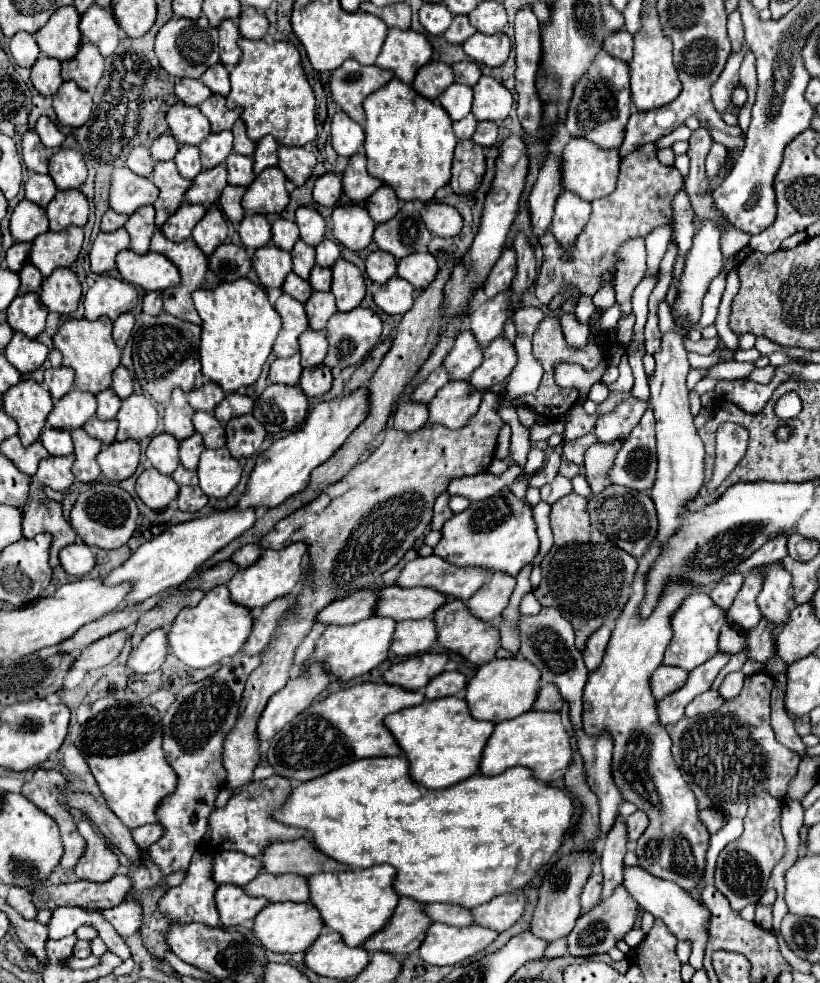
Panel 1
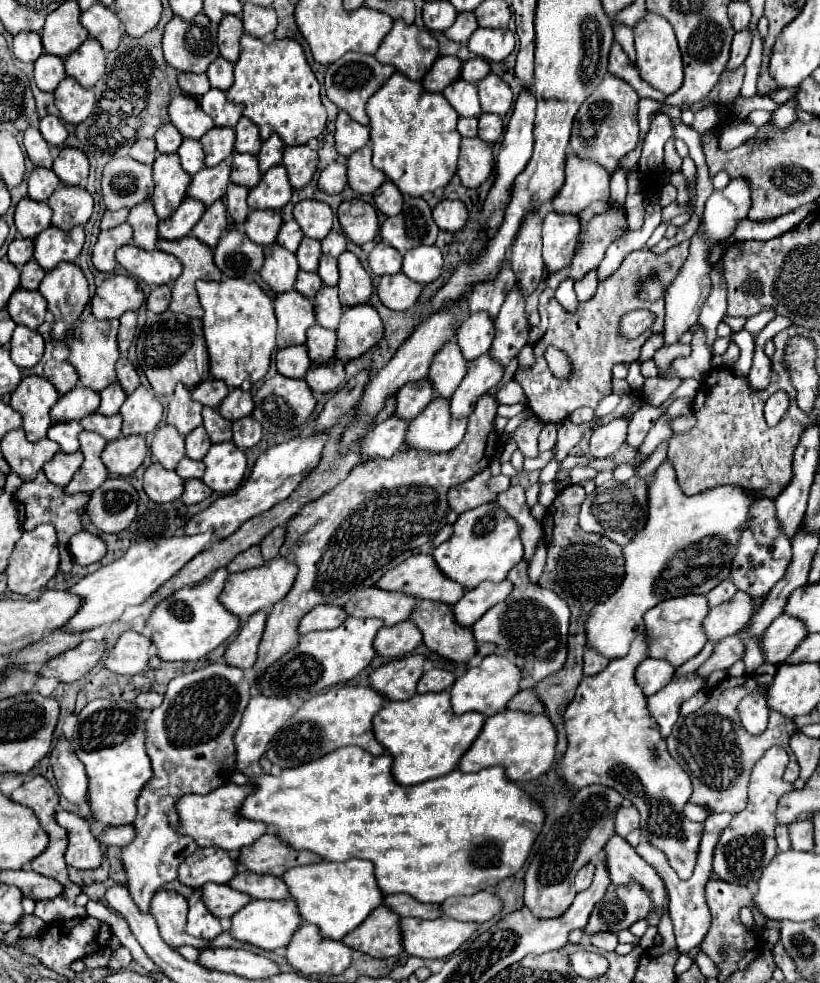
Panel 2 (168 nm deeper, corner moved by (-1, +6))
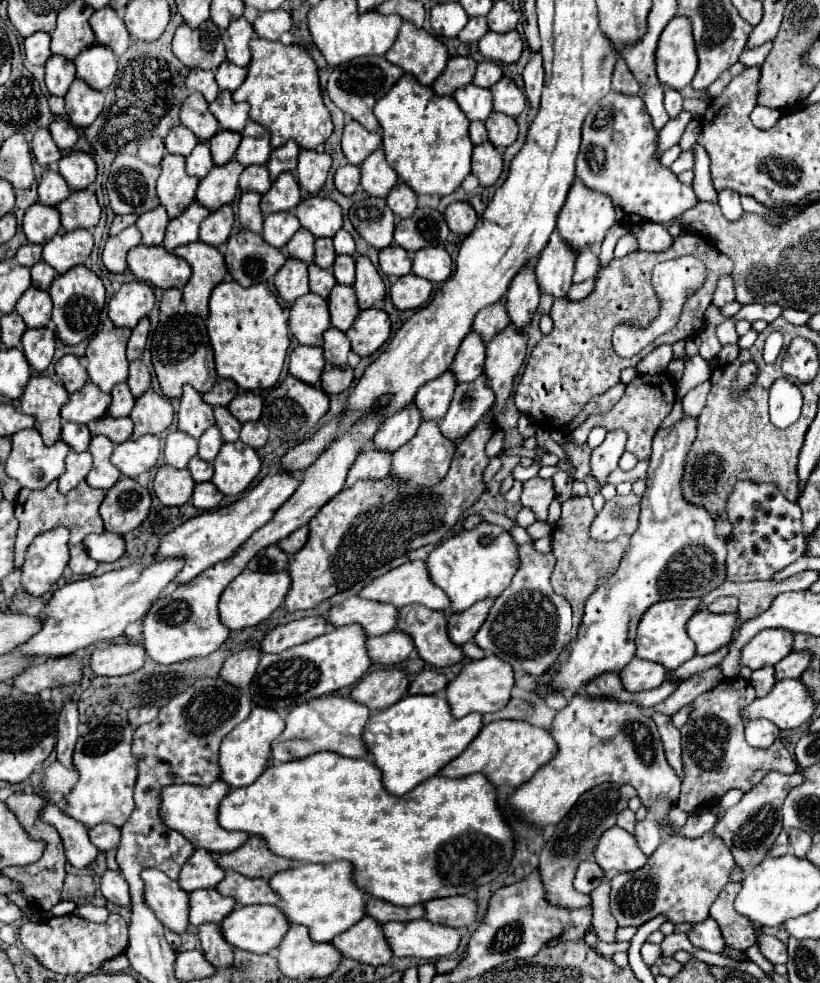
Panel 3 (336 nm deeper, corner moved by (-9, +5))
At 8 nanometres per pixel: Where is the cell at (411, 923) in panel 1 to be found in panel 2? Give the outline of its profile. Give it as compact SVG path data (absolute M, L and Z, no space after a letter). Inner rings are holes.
M378 906L362 926L346 934L342 942L374 958L390 958L404 952L400 918L392 910L386 910L386 906Z

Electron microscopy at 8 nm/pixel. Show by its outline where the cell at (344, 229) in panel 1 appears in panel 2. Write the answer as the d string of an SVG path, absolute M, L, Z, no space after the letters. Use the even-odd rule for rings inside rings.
M362 198L342 202L338 208L338 222L342 226L342 232L358 246L376 238L378 214Z

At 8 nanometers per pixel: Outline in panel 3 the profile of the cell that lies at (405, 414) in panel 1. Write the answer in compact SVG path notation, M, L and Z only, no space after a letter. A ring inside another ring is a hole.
M368 447L366 451L362 451L362 455L356 459L356 463L350 467L344 489L352 487L356 481L386 479L390 473L390 459L392 459L392 455Z

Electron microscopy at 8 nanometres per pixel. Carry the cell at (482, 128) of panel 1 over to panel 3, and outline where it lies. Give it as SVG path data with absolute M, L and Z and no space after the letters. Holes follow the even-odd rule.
M492 113L486 119L488 139L494 143L494 147L510 147L518 137L518 125L510 115L504 113Z

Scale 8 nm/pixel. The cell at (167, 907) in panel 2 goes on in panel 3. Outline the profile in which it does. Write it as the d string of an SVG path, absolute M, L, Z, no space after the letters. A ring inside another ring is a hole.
M158 869L142 871L142 881L144 899L158 921L174 933L182 933L188 925L188 893Z

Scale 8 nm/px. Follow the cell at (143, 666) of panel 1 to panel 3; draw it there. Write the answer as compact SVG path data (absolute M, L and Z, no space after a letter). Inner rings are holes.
M108 645L106 649L94 649L90 657L90 669L94 675L128 675L138 671L144 663L142 645Z

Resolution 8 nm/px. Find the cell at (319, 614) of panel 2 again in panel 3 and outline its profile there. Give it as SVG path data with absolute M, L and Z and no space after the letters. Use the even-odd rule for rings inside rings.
M302 617L284 625L278 625L276 629L268 631L264 639L260 641L262 653L280 653L294 645L306 643L314 637L320 637L326 631L328 623L324 617Z

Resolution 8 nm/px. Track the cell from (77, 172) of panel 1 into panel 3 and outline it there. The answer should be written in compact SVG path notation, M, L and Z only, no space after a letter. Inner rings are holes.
M70 151L60 159L60 173L72 191L88 189L96 179L96 161L82 151Z

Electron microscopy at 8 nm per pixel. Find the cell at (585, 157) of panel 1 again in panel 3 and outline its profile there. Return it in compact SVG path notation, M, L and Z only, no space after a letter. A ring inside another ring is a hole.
M576 179L574 185L570 187L570 191L568 191L564 207L558 213L556 229L562 235L562 239L572 247L572 251L578 253L580 249L584 249L588 245L600 245L604 241L606 231L614 223L616 223L616 211L614 211L612 201L606 195L600 195L600 193L586 189L584 183L580 179Z

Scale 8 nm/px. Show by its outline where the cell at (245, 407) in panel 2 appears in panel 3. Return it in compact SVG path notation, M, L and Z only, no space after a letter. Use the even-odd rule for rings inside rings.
M242 391L232 399L228 409L242 423L256 421L256 419L260 419L260 413L262 413L262 399L260 399L260 395L252 393L252 391Z

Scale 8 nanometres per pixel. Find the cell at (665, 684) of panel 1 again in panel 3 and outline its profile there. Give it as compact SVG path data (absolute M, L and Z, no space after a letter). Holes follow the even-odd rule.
M634 657L620 671L620 681L626 691L644 691L644 689L654 689L662 685L666 679L666 673L668 671L662 665Z

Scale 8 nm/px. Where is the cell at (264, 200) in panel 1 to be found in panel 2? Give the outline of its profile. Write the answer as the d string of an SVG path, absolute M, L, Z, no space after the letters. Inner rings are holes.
M274 166L268 170L258 186L248 192L248 206L252 210L280 210L290 202L292 186L288 182L288 174L284 166Z

